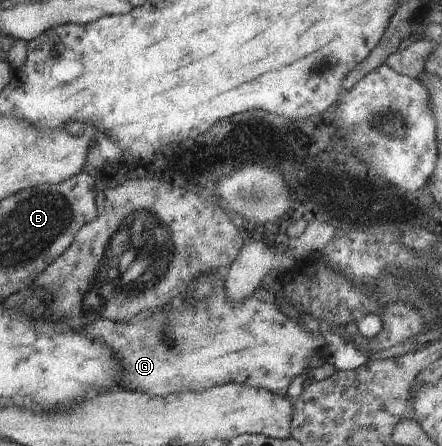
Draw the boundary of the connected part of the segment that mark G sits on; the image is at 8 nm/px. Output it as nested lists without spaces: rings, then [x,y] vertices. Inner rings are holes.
[[[221,269],[217,272],[213,270],[213,274],[209,276],[214,278],[213,284],[216,284],[212,294],[191,309],[162,311],[136,324],[98,320],[79,329],[75,328],[80,335],[106,344],[111,349],[122,365],[118,378],[121,388],[117,389],[148,393],[152,397],[166,397],[186,392],[203,392],[213,387],[237,383],[265,389],[287,398],[287,389],[292,380],[309,373],[311,358],[326,344],[321,333],[315,336],[307,330],[301,318],[287,317],[277,305],[273,306],[275,292],[269,292],[260,286],[248,299],[238,303],[239,306],[233,306],[224,289],[224,272]]]

